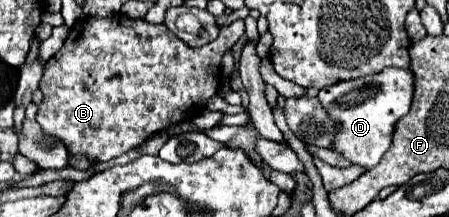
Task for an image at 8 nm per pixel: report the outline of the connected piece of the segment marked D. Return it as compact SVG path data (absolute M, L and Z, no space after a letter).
M410 65L404 69L386 67L386 71L366 75L362 79L348 79L342 83L332 83L332 87L322 87L318 101L336 125L336 137L330 149L344 155L352 165L360 165L364 169L376 167L382 155L390 149L396 121L410 111L412 97L414 71Z

